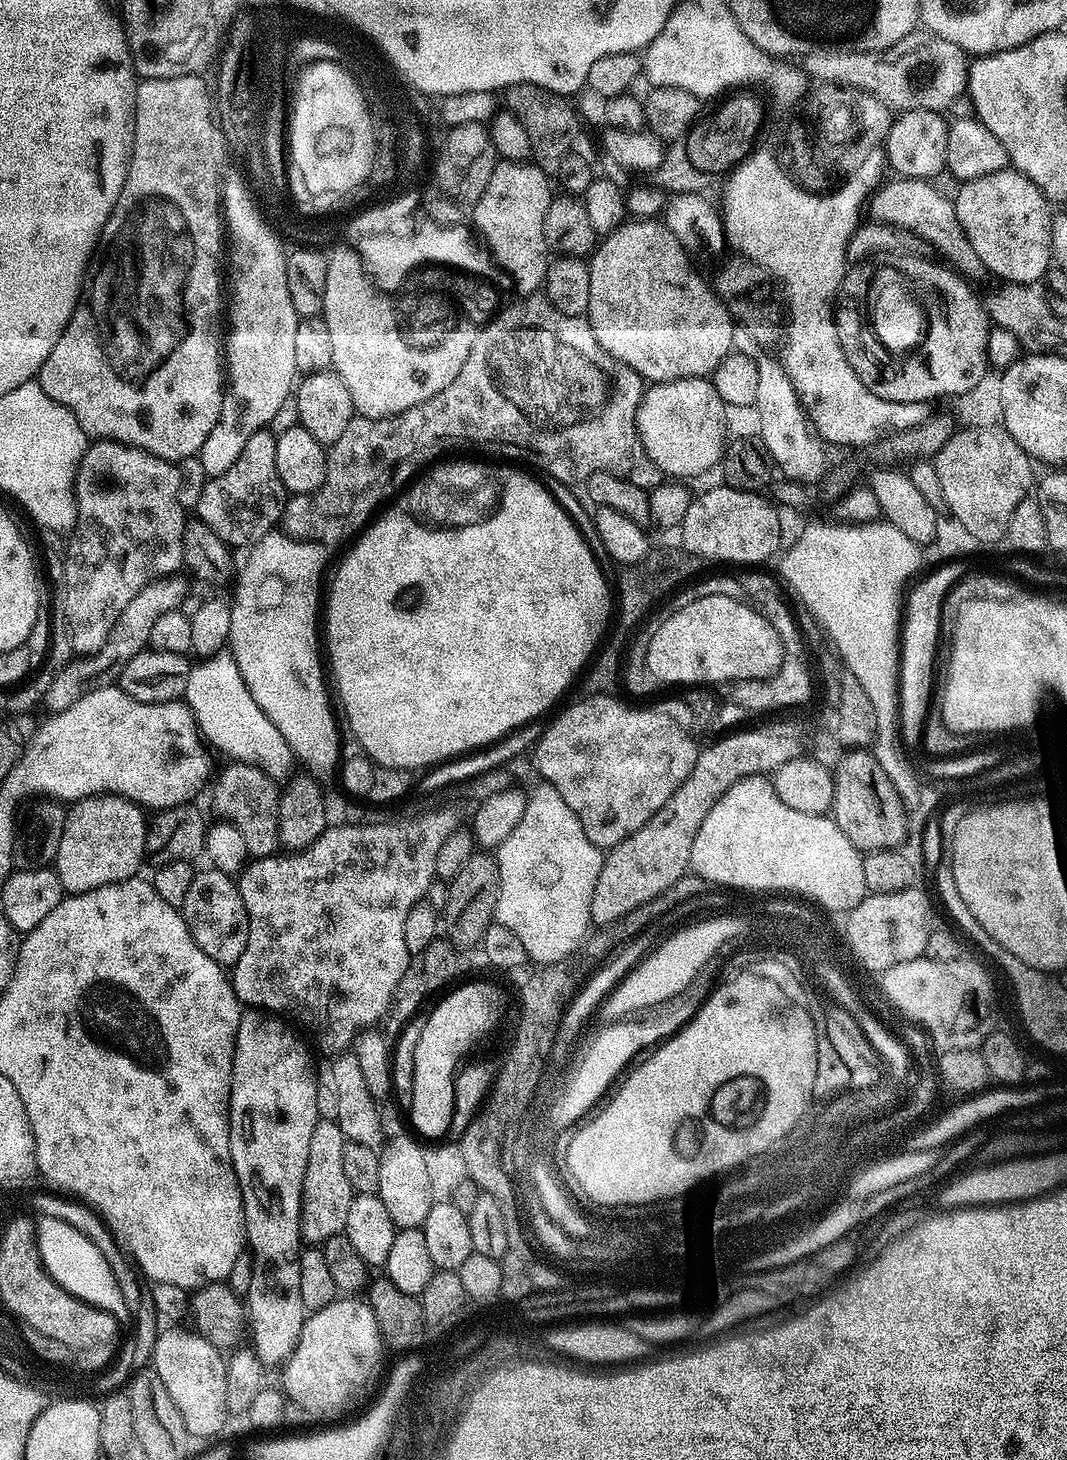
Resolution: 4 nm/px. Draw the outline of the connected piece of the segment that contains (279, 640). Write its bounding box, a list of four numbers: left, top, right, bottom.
[230,530,342,778]

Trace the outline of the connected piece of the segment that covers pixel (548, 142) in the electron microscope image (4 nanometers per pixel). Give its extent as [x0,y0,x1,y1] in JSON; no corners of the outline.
[503,84,580,174]

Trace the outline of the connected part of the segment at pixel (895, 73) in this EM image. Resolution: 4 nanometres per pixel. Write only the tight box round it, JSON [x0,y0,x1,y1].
[802,30,970,114]

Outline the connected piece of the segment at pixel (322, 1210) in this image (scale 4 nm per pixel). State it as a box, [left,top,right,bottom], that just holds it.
[300,1120,354,1246]

